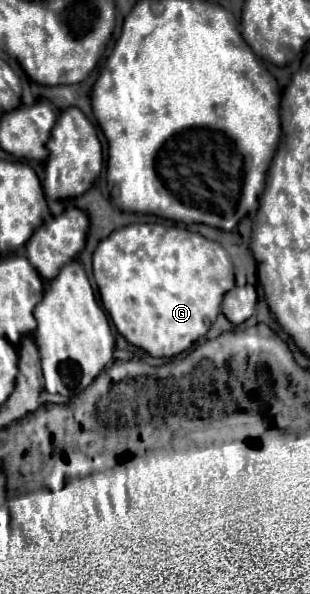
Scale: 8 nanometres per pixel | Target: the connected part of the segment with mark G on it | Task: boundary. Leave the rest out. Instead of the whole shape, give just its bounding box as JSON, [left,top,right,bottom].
[93,224,235,358]

